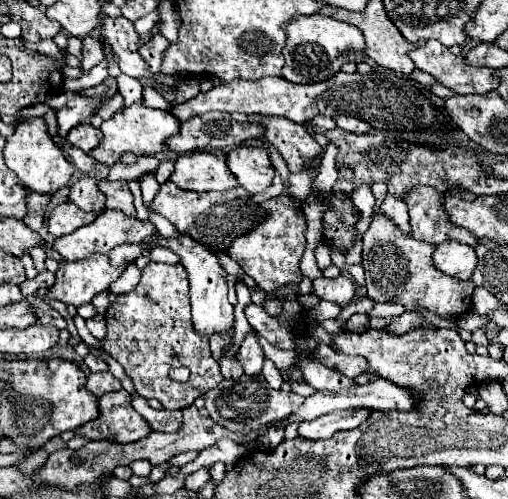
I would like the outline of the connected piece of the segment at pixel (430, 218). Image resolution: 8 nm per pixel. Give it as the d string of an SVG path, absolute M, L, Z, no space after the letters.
M417 188L417 192L405 200L409 206L413 238L433 246L457 240L475 250L479 246L477 238L469 236L463 228L447 228L447 224L441 224L441 200L443 196L433 194L433 188Z

